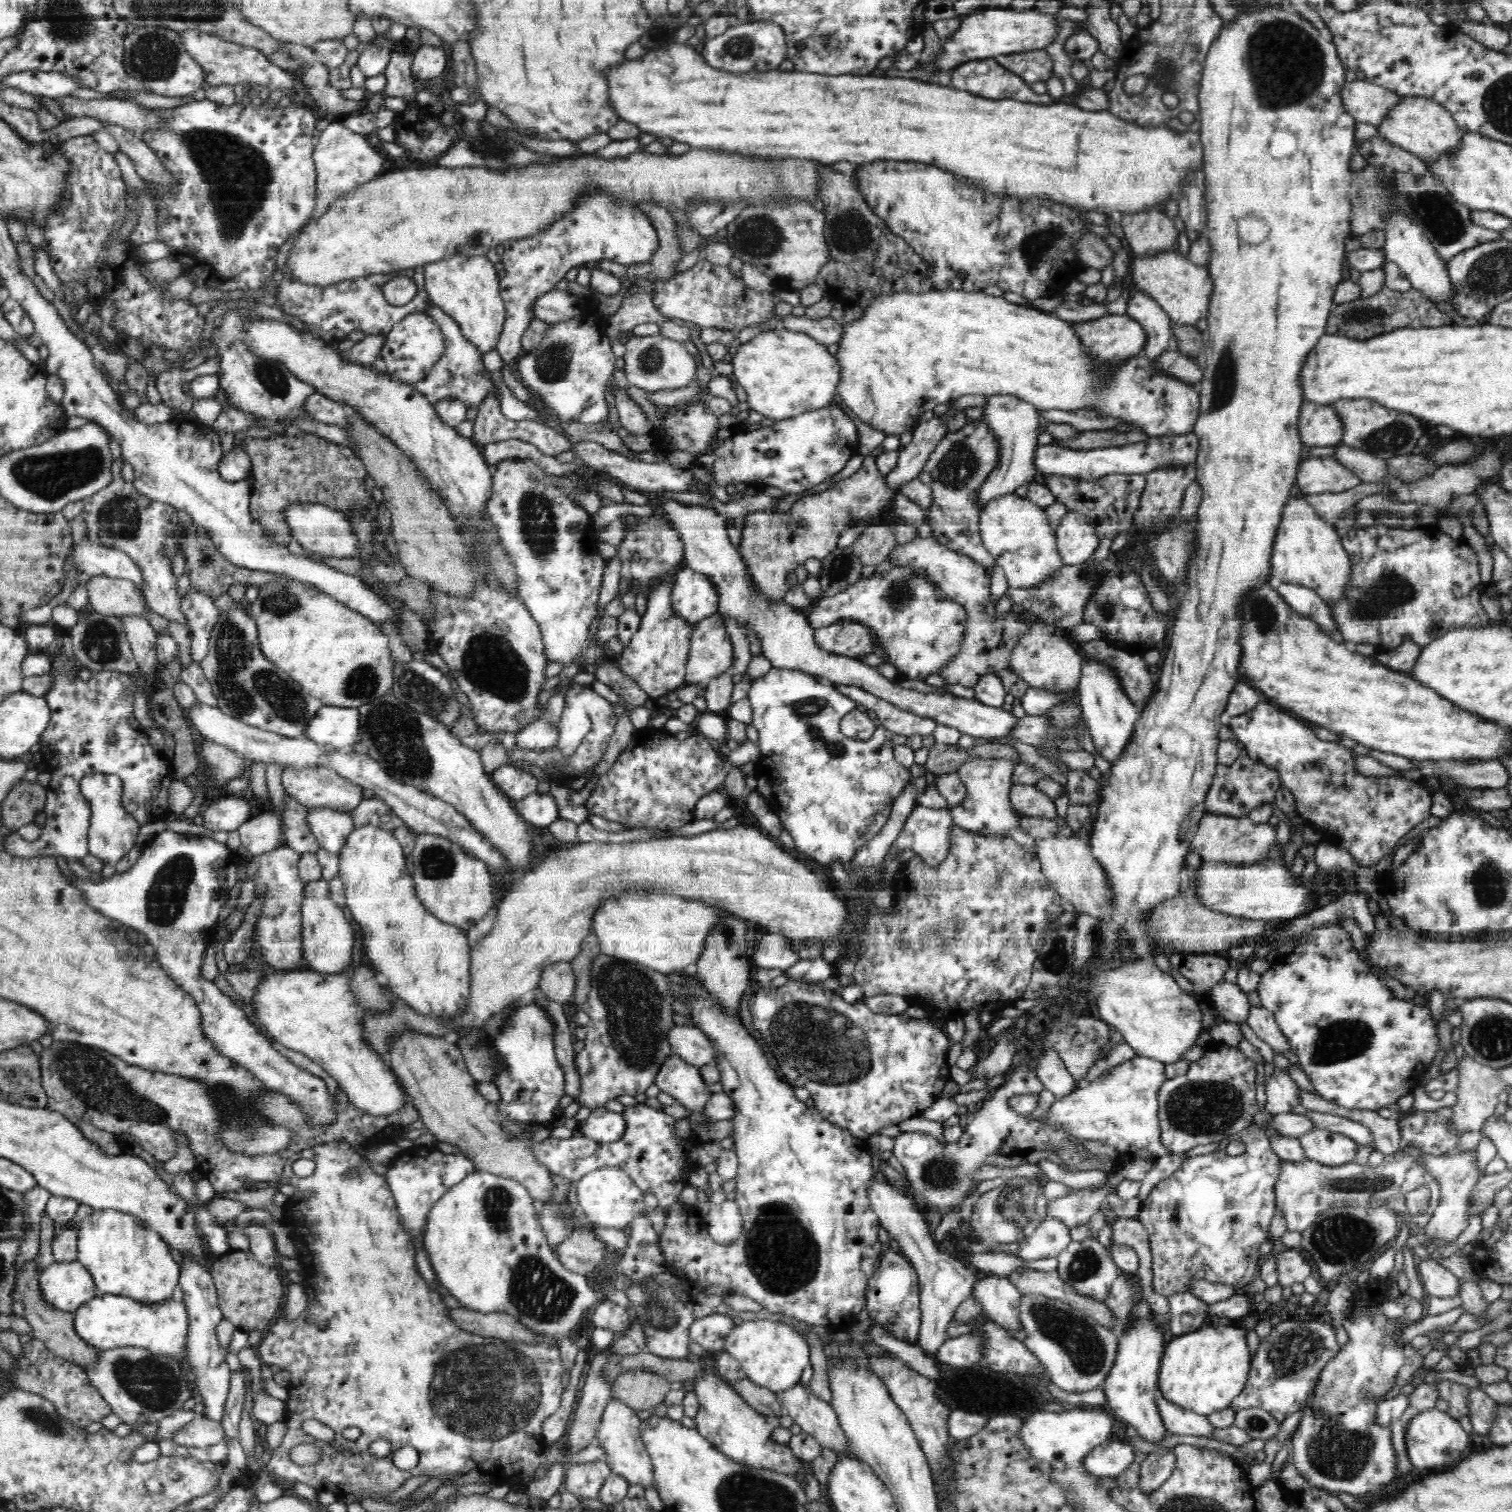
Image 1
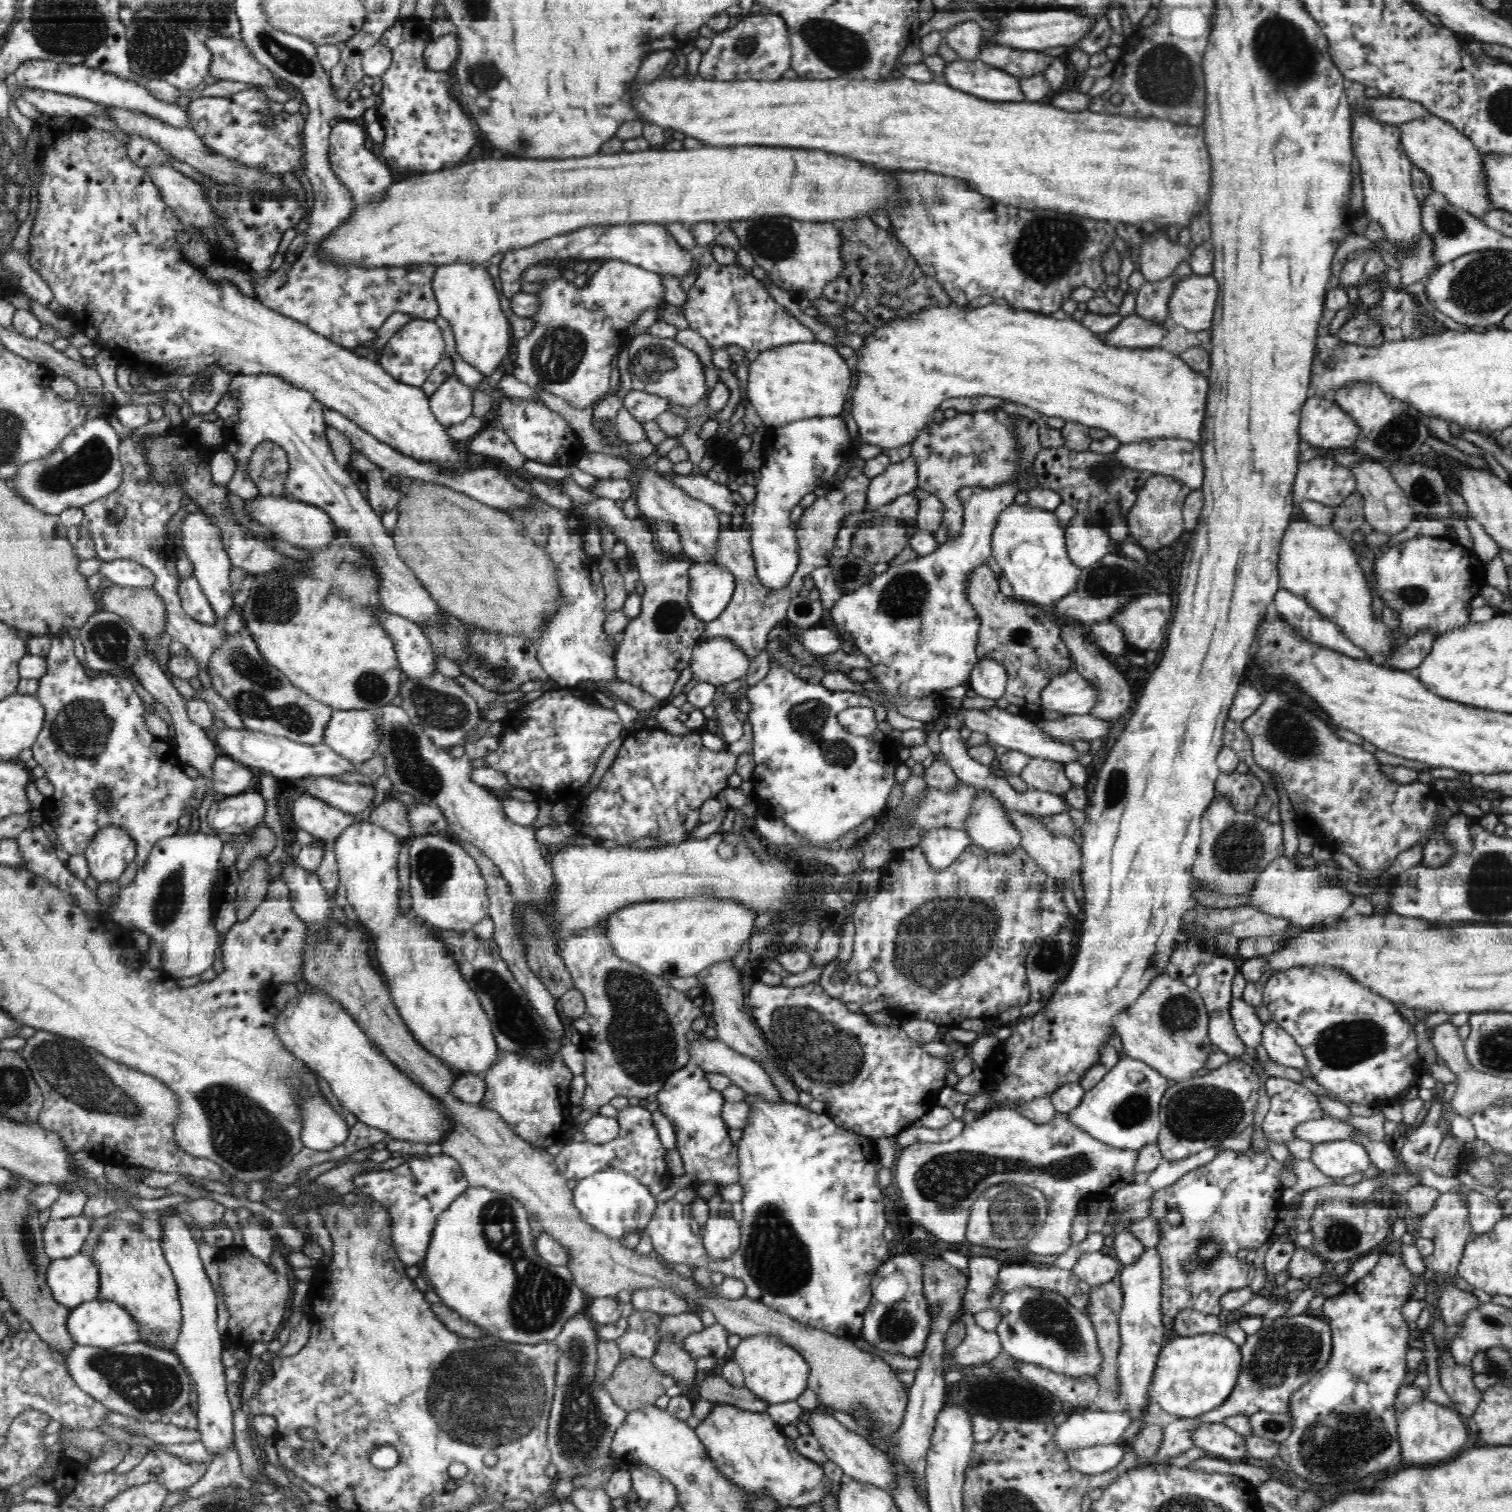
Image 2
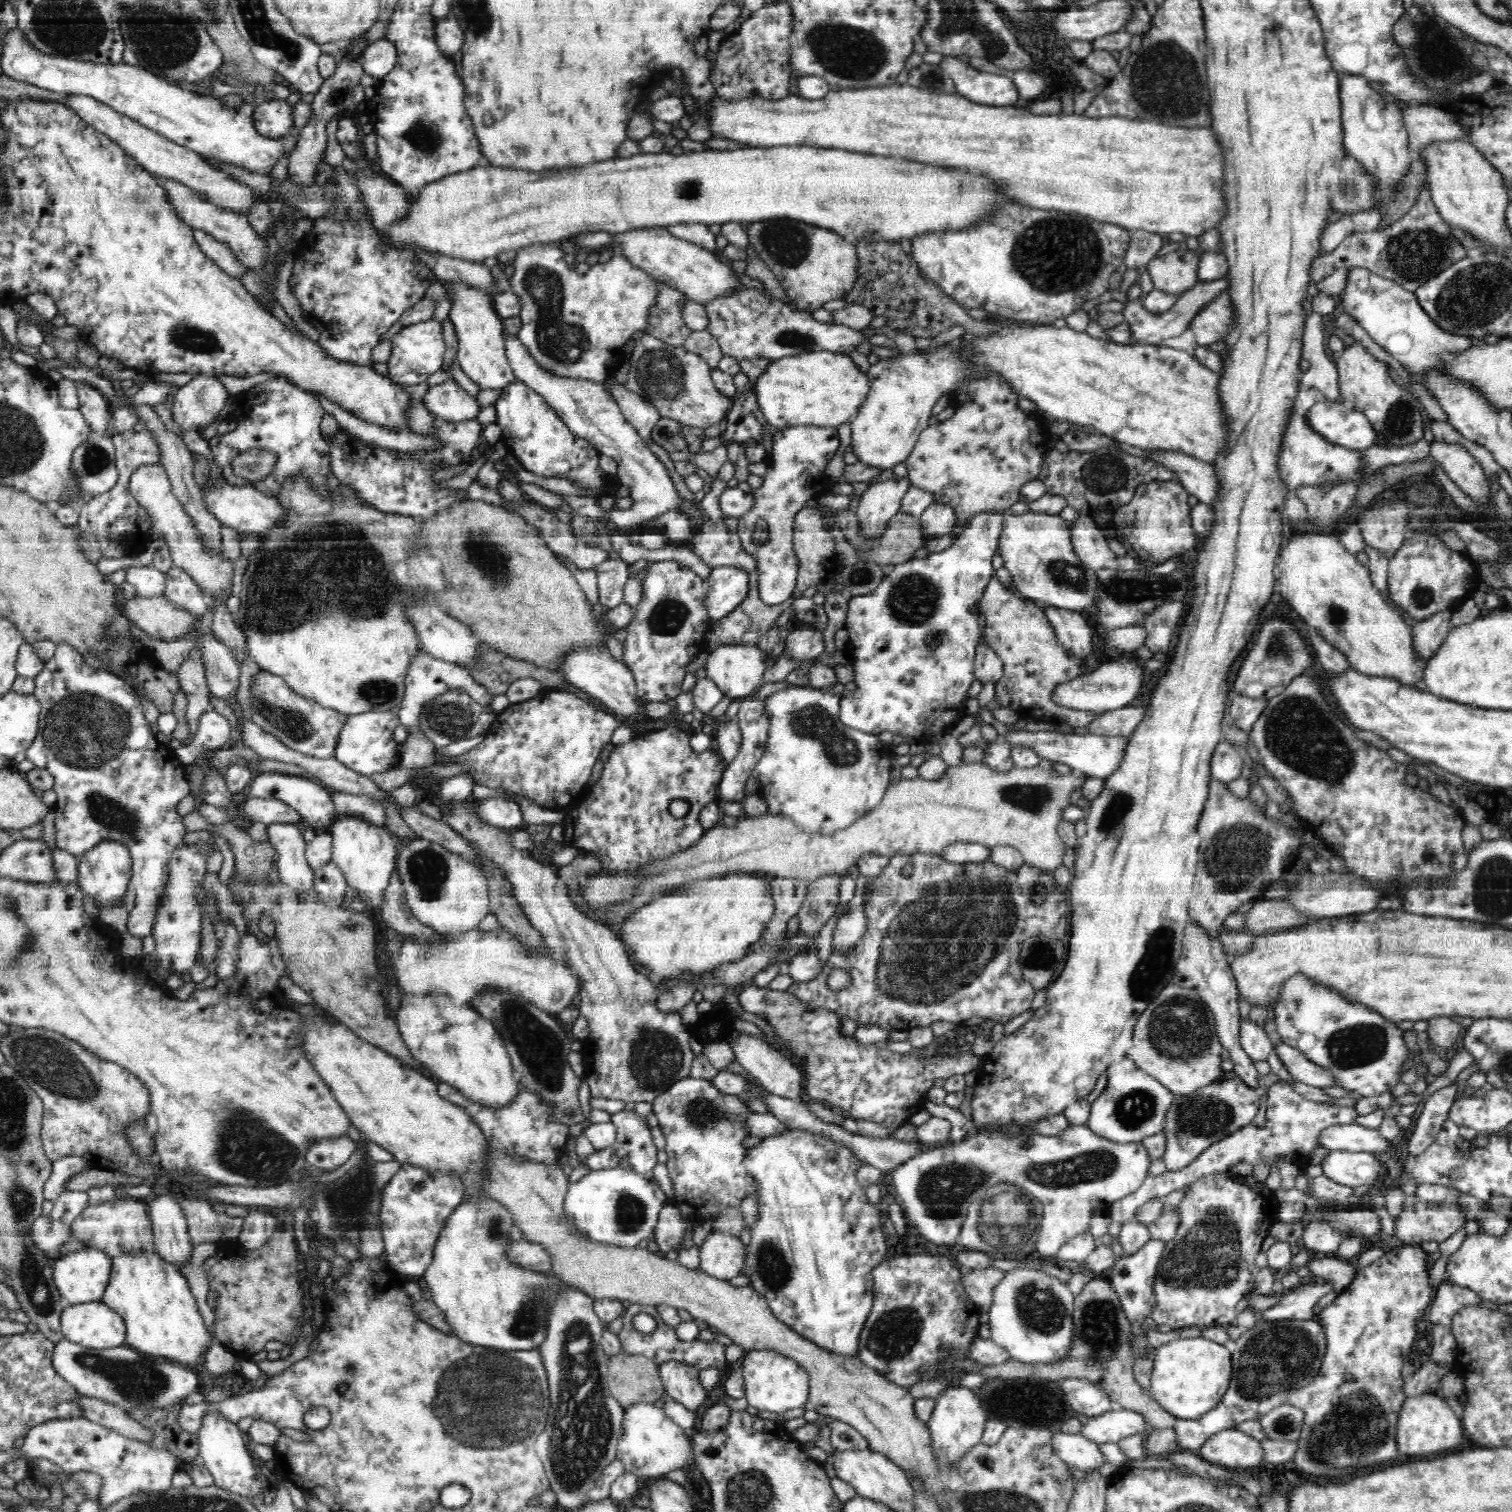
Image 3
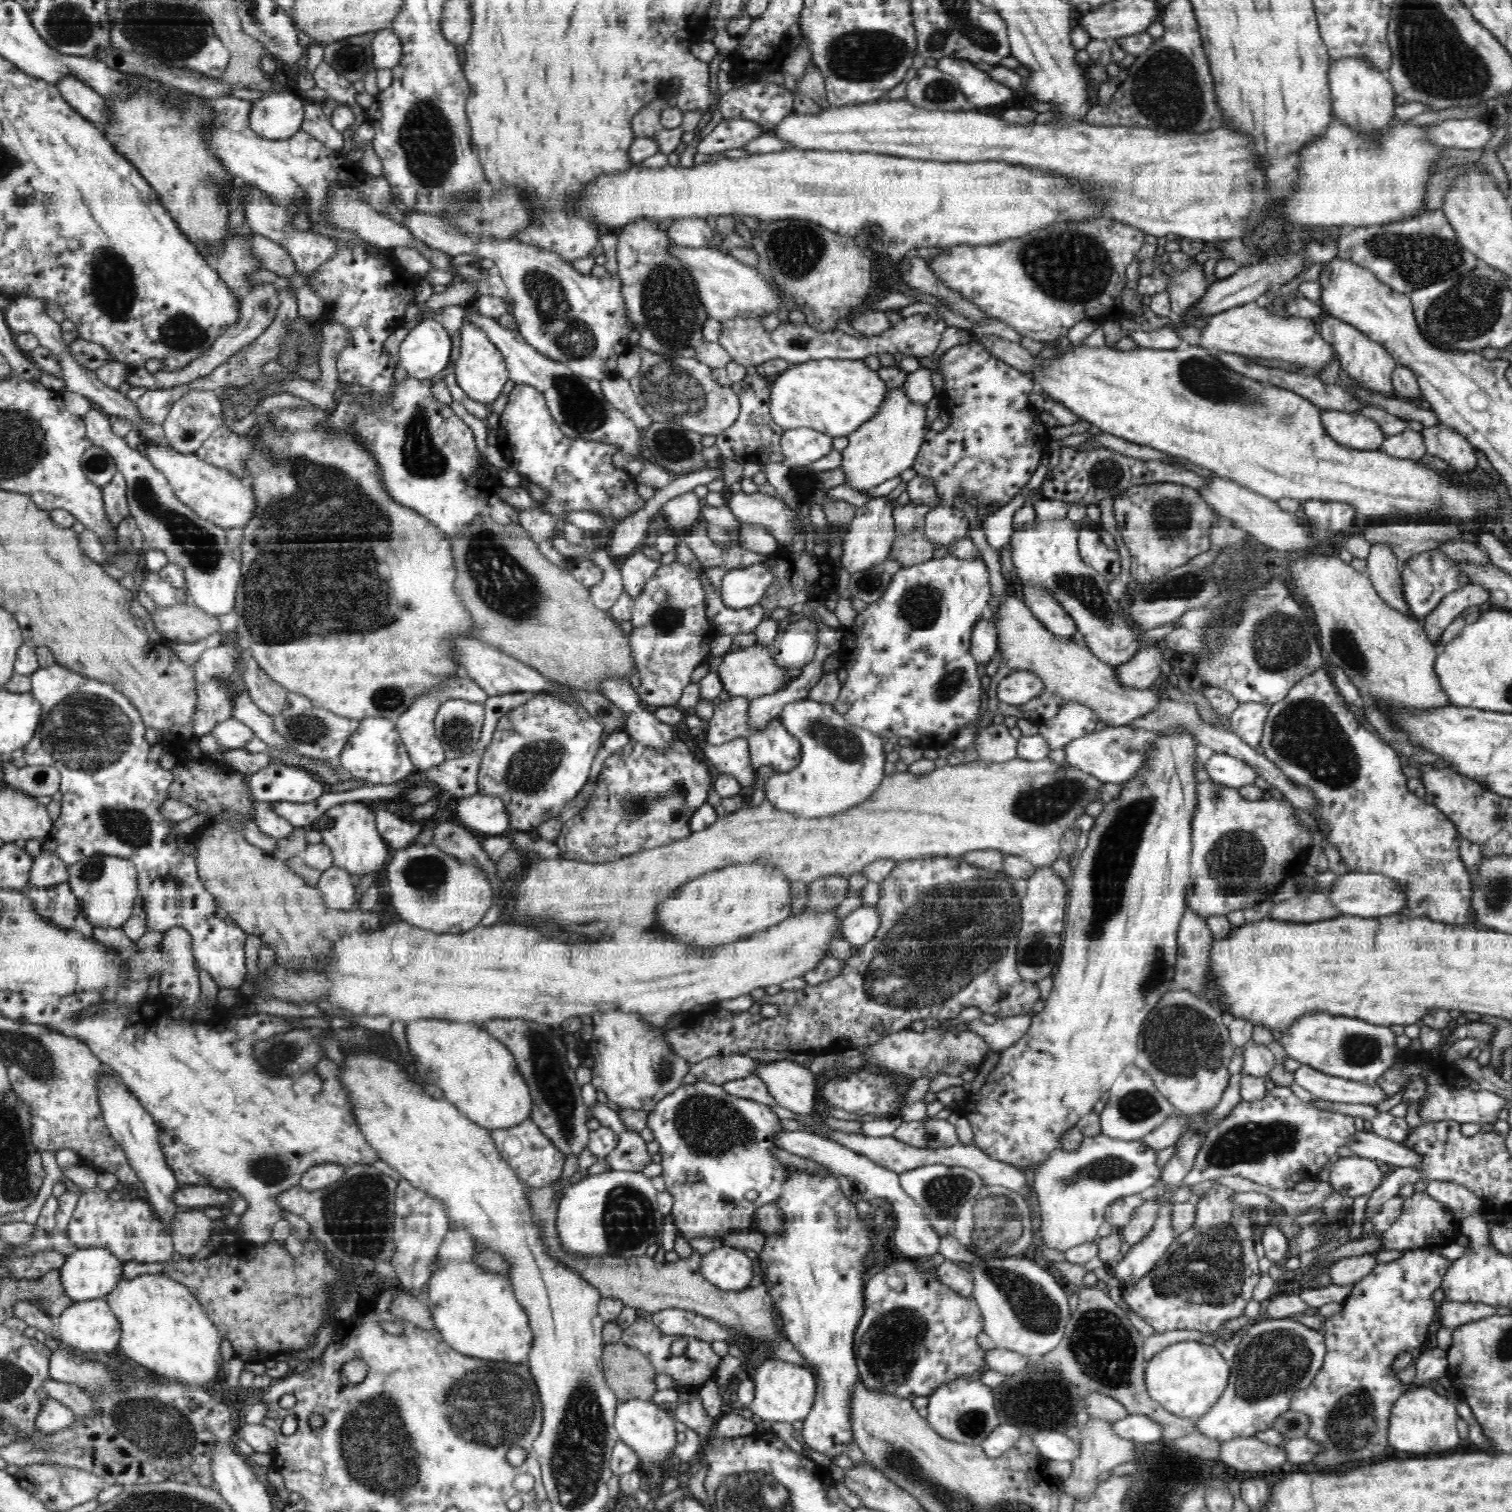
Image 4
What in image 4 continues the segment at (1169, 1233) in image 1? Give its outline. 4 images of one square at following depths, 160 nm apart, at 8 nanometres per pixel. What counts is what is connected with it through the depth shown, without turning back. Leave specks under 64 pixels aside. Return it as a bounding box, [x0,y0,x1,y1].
[1121,1184,1263,1334]

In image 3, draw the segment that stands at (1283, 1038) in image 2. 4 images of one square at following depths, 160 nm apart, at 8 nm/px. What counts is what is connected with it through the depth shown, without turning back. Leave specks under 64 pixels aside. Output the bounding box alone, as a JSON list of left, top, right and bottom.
[1273,1041,1338,1090]

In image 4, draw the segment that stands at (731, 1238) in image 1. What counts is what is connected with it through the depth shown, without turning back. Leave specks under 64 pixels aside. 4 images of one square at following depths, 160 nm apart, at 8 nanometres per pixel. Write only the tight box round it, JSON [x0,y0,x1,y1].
[701,1245,754,1292]

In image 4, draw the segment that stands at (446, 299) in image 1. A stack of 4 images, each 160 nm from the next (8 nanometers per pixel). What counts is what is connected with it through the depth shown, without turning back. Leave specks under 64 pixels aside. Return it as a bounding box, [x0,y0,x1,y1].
[455,320,509,411]

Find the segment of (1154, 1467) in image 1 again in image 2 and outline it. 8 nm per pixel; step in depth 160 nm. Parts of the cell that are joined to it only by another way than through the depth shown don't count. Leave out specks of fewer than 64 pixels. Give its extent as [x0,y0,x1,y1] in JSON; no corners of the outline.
[1154,1316,1333,1467]

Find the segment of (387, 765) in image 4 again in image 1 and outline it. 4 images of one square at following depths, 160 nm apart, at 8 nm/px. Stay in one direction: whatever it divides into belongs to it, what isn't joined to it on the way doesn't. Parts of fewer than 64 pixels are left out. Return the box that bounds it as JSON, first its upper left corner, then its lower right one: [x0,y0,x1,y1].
[304,705,360,751]

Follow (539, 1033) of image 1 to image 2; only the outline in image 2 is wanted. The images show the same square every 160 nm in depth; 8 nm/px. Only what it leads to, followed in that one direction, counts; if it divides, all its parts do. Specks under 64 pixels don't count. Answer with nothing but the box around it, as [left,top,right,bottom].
[479,1052,575,1151]

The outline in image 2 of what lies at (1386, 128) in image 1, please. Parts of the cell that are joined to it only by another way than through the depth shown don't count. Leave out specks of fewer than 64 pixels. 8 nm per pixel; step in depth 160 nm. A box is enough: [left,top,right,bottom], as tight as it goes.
[1398,117,1493,221]

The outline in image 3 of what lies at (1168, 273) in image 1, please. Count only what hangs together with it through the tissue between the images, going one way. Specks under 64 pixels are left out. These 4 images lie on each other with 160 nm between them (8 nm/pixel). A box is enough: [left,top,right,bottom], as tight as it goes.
[1190,292,1234,347]

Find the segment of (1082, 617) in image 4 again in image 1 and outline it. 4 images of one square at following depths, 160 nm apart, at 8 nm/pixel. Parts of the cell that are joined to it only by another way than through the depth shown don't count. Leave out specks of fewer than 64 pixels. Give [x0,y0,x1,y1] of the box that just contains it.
[979,493,1065,588]

